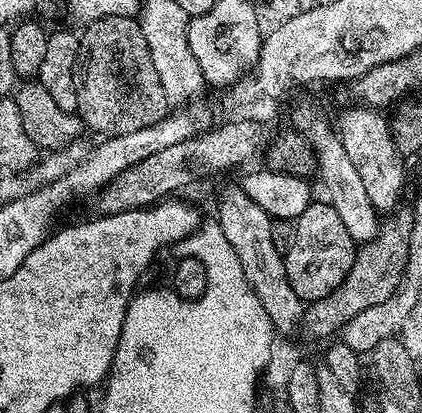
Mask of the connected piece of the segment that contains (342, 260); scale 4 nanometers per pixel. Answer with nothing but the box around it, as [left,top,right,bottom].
[285,200,359,303]

